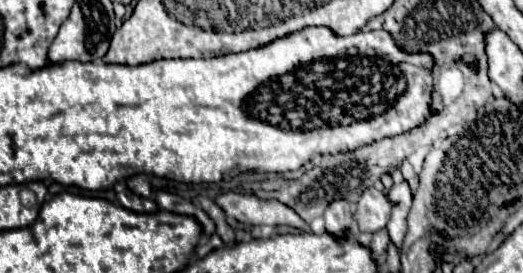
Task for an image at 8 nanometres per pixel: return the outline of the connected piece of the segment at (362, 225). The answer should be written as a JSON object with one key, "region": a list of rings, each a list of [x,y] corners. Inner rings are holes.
{"region":[[[366,188],[358,200],[356,222],[360,232],[376,232],[386,228],[390,220],[390,202],[376,188]]]}

